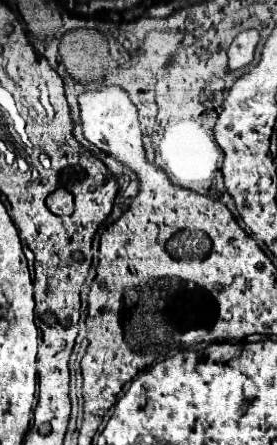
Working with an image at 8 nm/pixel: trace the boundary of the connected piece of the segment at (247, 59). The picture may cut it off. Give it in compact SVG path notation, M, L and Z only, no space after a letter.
M255 29L241 31L231 47L229 47L229 69L241 69L247 67L253 61L255 55L255 45L259 41L259 33Z

